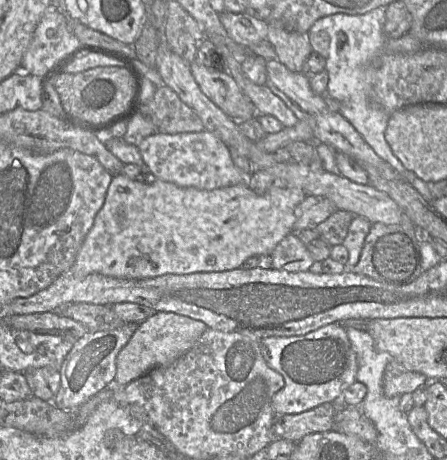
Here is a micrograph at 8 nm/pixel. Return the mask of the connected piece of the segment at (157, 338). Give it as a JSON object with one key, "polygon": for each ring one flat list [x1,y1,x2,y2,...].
{"polygon":[[157,312,139,324,129,343,120,351,115,386,124,387,154,368,174,363,196,344,208,328,204,322,187,316]]}

